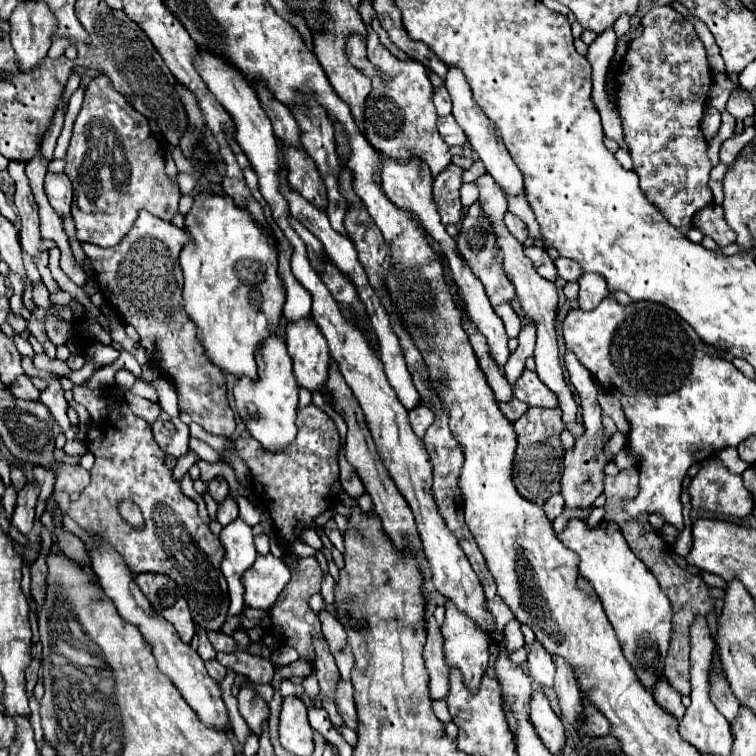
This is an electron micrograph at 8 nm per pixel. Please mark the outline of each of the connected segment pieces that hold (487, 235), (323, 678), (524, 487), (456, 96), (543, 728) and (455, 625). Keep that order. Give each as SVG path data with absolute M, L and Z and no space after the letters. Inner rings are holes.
M473 203L467 211L467 215L461 221L461 231L455 237L457 241L457 249L461 253L461 257L465 259L465 263L471 267L473 275L483 283L485 293L491 301L493 307L501 305L501 303L511 303L515 299L515 289L511 285L511 281L507 279L507 275L501 269L501 257L499 257L499 249L495 243L495 233L489 225L489 221L483 217L483 213L479 211L479 203Z
M317 633L315 635L315 675L319 679L319 685L321 685L321 705L327 709L329 713L329 719L333 723L333 727L339 731L341 727L345 727L345 721L341 717L341 713L337 711L337 703L335 703L335 691L337 691L337 681L339 681L339 669L333 661L333 655L331 651L327 649L327 641L323 641L323 635Z
M531 407L513 425L519 441L515 453L515 485L519 485L519 493L523 493L523 497L535 501L537 505L545 505L551 493L559 493L559 477L563 471L563 447L559 441L559 433L565 425L561 421L559 407Z
M451 67L449 73L447 73L447 79L445 79L445 87L447 87L447 91L449 91L449 95L451 95L451 101L453 101L453 117L455 117L457 125L465 131L469 145L471 145L473 151L477 153L479 161L485 165L487 173L503 187L503 191L505 191L507 195L513 195L513 197L523 195L523 193L525 193L525 191L523 191L523 175L519 173L519 167L511 161L511 155L507 153L505 145L503 145L501 139L497 137L497 133L495 133L491 121L489 121L489 119L485 117L485 113L475 105L475 101L473 101L473 97L471 97L471 87L469 87L469 83L465 81L463 73L461 73L459 69Z
M541 689L531 693L529 699L529 717L535 727L535 733L541 737L545 747L551 753L557 753L565 745L565 735L563 735L563 723L561 719L553 713L545 693Z
M447 599L445 601L445 623L441 627L443 639L445 639L445 659L447 665L455 665L461 673L463 673L463 681L465 685L475 691L479 689L479 681L487 669L487 661L489 661L489 637L485 631L479 629L479 625L475 625L475 621L465 615L463 611L457 609L457 605Z

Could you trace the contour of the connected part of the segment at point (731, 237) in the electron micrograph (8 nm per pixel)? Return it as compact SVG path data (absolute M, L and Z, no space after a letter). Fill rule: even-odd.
M715 203L695 213L693 227L697 227L703 235L711 237L719 247L727 247L735 241L735 233L731 233L731 229L727 229L727 223L723 221L723 209Z

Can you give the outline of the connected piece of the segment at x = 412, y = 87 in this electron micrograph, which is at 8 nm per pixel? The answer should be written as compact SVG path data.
M367 27L367 31L369 31L367 57L377 67L377 71L387 79L383 77L373 79L373 89L365 101L363 135L383 157L395 159L399 163L407 163L411 161L411 157L419 157L429 165L431 175L437 177L451 163L451 153L435 129L437 113L431 101L433 85L427 77L427 71L419 61L399 61L379 41L377 33L371 27Z

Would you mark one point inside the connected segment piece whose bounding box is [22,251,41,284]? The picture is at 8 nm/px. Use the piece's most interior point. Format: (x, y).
(33, 274)

